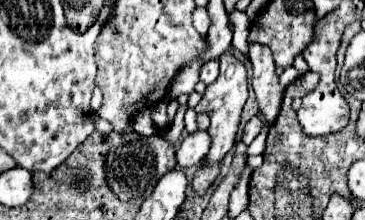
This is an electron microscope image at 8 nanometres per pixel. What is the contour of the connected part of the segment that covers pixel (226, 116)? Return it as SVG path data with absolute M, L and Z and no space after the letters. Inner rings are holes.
M224 52L220 56L220 76L214 84L210 84L200 100L200 104L196 106L198 112L206 112L210 118L210 128L208 134L212 136L212 146L210 152L206 156L206 164L202 166L202 170L198 170L194 174L194 192L196 194L204 194L206 188L216 180L218 172L220 172L220 162L222 158L232 150L234 142L236 142L236 132L240 126L240 114L242 108L248 100L248 78L246 78L246 66L230 52Z

